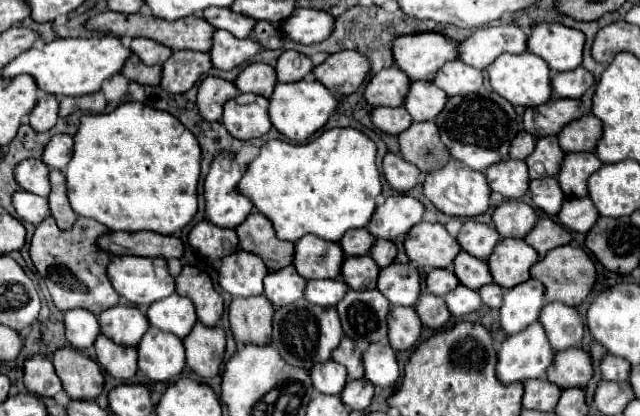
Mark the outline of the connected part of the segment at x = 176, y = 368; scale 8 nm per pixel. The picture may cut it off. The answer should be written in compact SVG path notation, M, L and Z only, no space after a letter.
M150 327L138 343L138 369L152 381L168 381L186 365L182 341L166 331Z

